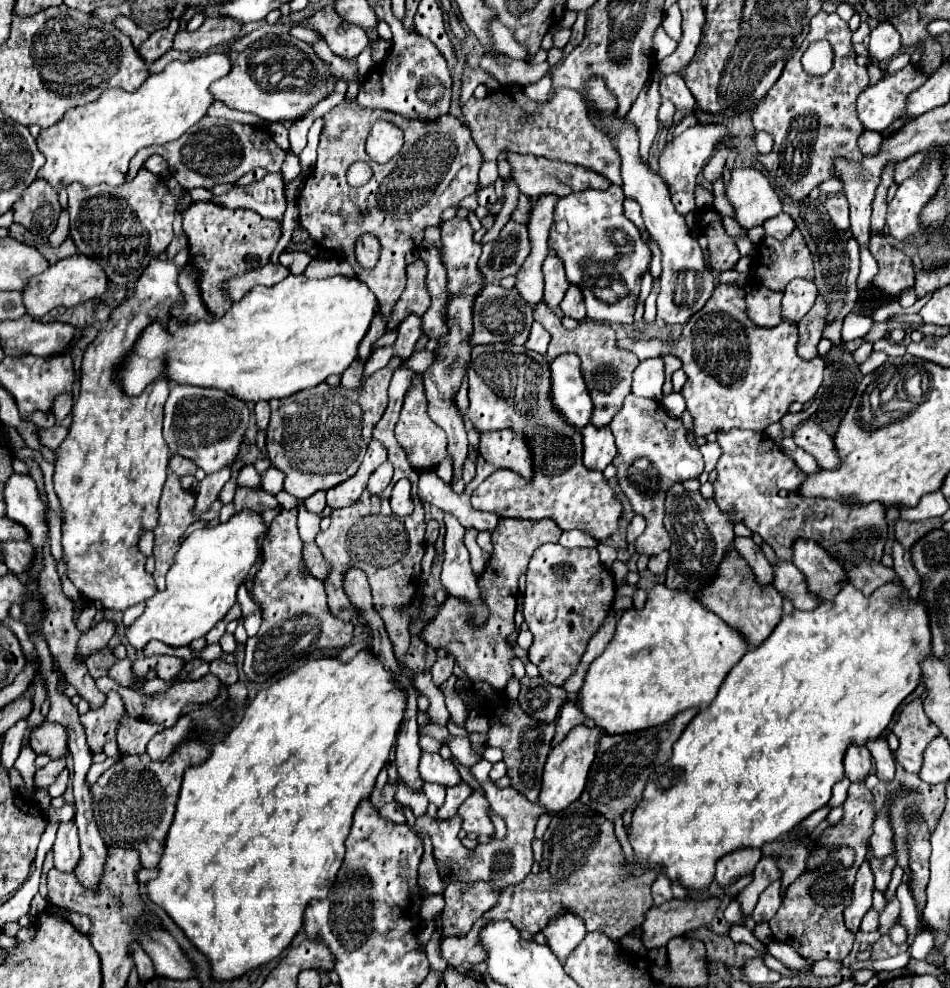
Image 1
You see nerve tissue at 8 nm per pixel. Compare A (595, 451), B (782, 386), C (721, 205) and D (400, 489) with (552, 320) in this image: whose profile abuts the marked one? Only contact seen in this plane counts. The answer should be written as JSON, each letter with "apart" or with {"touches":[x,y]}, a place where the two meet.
{"A":{"touches":[597,426]},"B":{"touches":[628,349]},"C":"apart","D":"apart"}

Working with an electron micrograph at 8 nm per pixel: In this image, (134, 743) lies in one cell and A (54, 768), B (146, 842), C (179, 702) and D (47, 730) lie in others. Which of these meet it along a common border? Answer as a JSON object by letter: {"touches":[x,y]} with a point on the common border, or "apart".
{"A":"apart","B":{"touches":[132,755]},"C":{"touches":[147,721]},"D":"apart"}

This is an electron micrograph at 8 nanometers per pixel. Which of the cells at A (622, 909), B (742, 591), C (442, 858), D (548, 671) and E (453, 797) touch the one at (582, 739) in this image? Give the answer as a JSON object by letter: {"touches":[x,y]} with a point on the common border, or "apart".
{"A":{"touches":[567,806]},"B":"apart","C":{"touches":[541,805]},"D":"apart","E":"apart"}

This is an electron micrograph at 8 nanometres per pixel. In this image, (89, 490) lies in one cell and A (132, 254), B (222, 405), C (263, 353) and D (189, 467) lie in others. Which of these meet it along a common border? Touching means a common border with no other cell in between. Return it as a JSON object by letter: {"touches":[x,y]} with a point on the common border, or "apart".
{"A":{"touches":[147,264]},"B":{"touches":[162,422]},"C":{"touches":[128,356]},"D":{"touches":[169,462]}}

